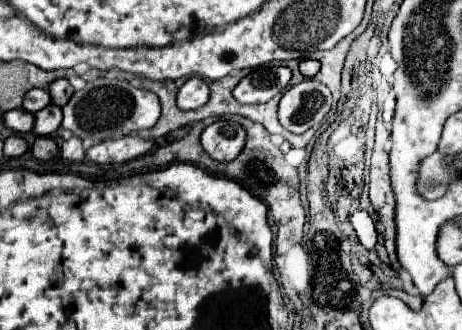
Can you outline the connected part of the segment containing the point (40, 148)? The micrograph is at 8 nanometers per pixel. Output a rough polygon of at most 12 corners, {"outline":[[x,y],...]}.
{"outline":[[37,137],[31,151],[35,159],[49,161],[57,155],[51,137]]}

